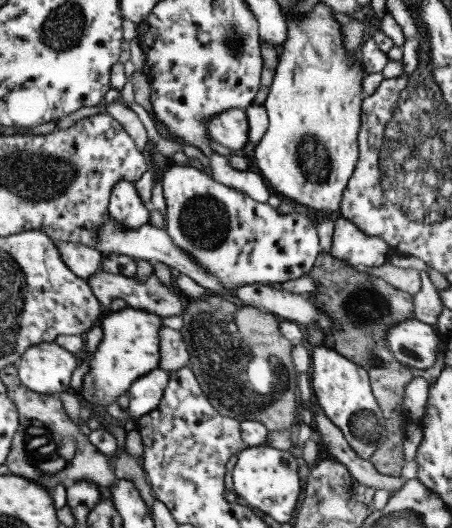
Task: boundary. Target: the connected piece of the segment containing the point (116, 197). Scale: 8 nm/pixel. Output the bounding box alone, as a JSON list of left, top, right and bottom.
[107,180,150,230]

